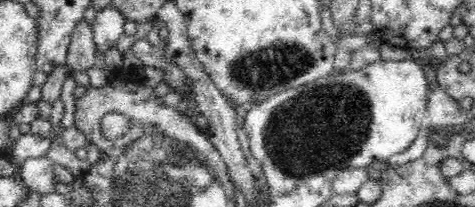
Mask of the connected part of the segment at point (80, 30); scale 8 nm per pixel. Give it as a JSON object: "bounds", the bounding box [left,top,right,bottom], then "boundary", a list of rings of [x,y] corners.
{"bounds":[66,18,97,72],"boundary":[[[81,18],[73,30],[71,42],[66,56],[66,64],[72,72],[89,70],[95,66],[97,60],[96,44],[92,24]]]}

